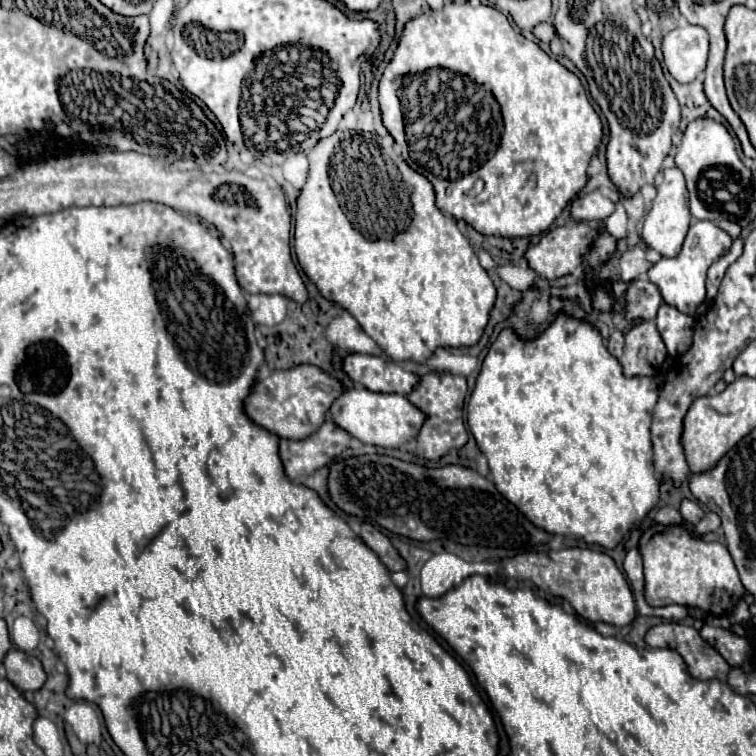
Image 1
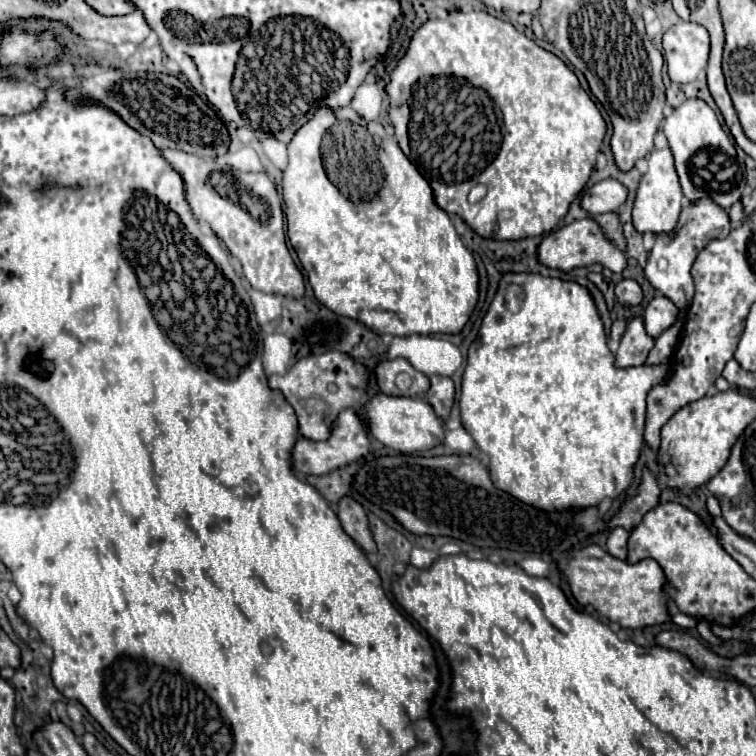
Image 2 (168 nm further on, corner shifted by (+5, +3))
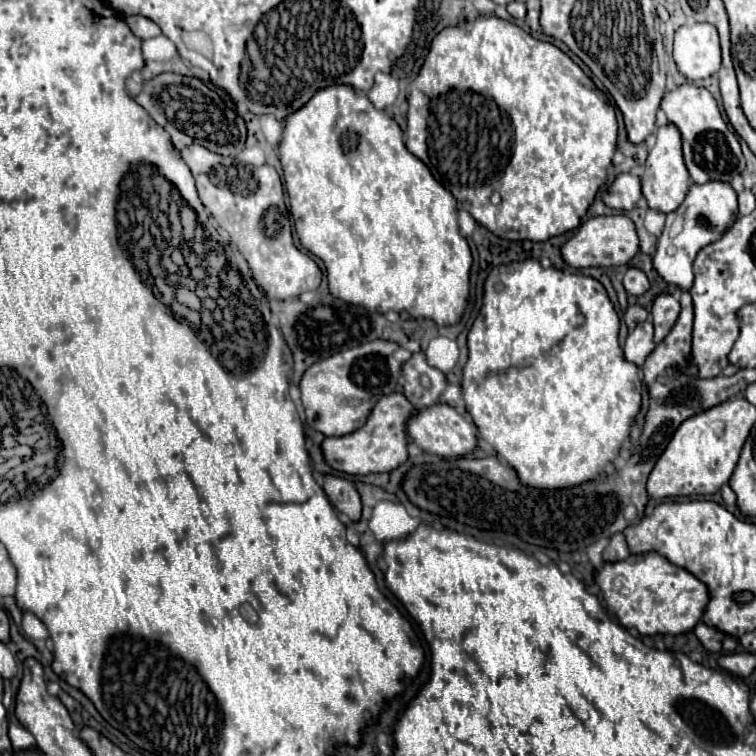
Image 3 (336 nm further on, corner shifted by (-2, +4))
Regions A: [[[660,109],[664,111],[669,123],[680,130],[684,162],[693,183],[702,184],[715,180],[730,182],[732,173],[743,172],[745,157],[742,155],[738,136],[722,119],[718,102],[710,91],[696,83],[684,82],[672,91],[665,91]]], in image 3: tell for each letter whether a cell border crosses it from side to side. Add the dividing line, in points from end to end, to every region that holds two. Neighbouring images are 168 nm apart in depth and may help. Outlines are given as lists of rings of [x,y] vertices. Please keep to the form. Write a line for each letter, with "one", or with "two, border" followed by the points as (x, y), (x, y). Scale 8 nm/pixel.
A: one

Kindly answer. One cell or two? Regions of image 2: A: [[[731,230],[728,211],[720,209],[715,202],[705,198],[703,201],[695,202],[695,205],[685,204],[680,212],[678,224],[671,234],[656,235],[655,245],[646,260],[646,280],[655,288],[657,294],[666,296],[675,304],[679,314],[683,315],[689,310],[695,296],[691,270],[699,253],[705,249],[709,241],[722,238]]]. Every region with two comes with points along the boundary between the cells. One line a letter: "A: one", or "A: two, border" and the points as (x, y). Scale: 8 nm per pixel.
A: one

